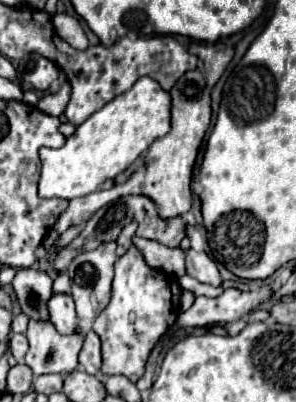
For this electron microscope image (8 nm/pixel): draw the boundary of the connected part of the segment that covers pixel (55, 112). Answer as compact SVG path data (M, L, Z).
M65 82L65 84L59 88L59 92L47 94L45 98L41 98L39 104L37 104L37 108L39 108L41 112L49 114L49 116L61 116L61 114L65 112L65 106L67 106L67 102L69 102L69 96L71 96L71 86Z

